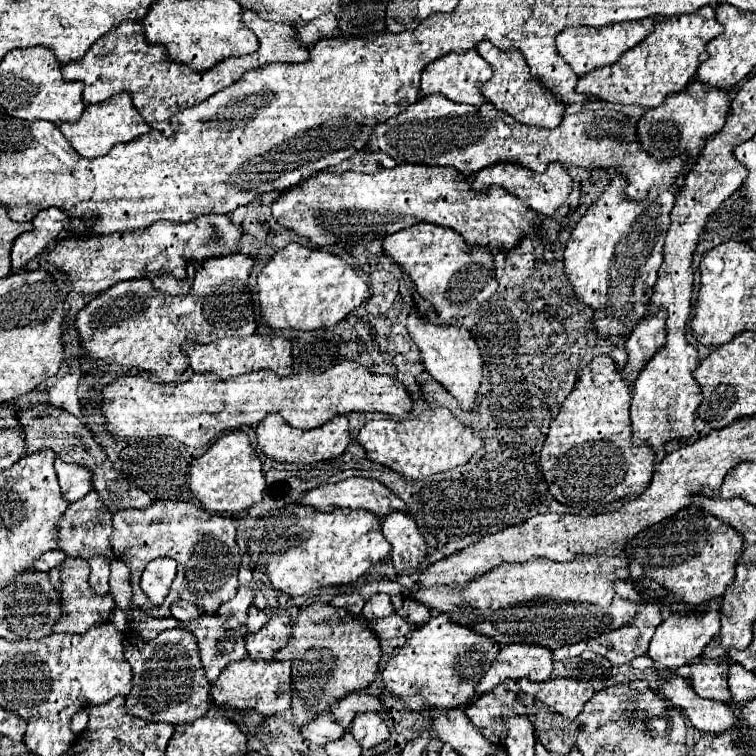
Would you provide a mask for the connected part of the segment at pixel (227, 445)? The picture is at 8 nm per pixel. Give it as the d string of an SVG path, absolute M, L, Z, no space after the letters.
M233 430L217 438L217 442L203 456L193 460L189 488L209 512L241 512L261 502L265 474L261 470L261 460L249 442L249 436L245 432Z

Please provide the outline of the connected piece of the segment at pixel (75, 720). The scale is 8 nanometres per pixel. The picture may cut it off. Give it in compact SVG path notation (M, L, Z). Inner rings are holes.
M83 708L83 710L79 710L79 712L71 718L71 732L79 734L79 732L85 730L85 726L87 726L87 712L85 712L85 708Z

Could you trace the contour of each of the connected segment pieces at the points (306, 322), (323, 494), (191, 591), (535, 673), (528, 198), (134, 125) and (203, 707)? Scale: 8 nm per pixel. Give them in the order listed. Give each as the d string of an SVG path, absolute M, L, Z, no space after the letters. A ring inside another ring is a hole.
M297 242L287 244L269 260L269 264L257 276L257 288L263 322L271 328L297 328L297 330L327 328L341 322L353 308L357 308L363 300L369 298L369 286L361 280L357 268L349 266L345 260L331 252L301 246Z
M349 478L337 484L313 488L303 494L301 504L323 512L331 512L335 508L365 508L377 516L387 516L393 510L407 510L399 496L387 490L381 482L369 478Z
M157 500L145 510L121 510L113 516L113 534L111 548L117 560L125 562L131 572L133 586L133 602L147 614L155 618L169 616L169 606L175 600L187 600L199 606L203 612L217 612L217 608L235 596L237 568L239 568L239 548L235 542L235 526L231 518L223 518L217 514L209 514L193 504L193 502L175 502L175 500ZM169 556L179 562L177 576L173 586L161 606L155 606L145 592L139 588L141 574L145 566L159 558Z
M509 644L503 646L497 658L493 660L489 672L483 676L483 682L479 682L479 694L491 692L499 682L505 682L509 678L521 680L529 678L531 682L543 682L549 680L553 670L551 650L543 646L525 646L525 644Z
M497 162L495 166L487 166L487 168L479 170L479 174L475 174L475 182L473 182L473 188L475 190L485 190L489 186L505 188L507 192L511 192L519 200L527 202L527 206L531 206L535 212L539 212L543 216L553 216L557 212L557 208L571 194L573 180L567 174L565 166L559 164L559 162L551 162L547 166L547 170L541 172L541 174L535 174L533 170L527 170L527 168L523 168L523 166L515 164L515 162Z
M121 92L119 96L113 96L107 102L87 106L85 112L81 114L79 122L59 124L59 130L63 132L63 136L71 142L71 146L81 156L85 156L85 158L97 158L97 156L109 154L115 144L131 142L131 140L147 134L151 130L151 126L137 114L131 96L127 92Z
M173 628L163 630L149 642L125 642L125 660L133 668L133 690L125 698L127 714L169 724L185 724L207 714L209 682L199 660L195 636L191 636L189 630Z

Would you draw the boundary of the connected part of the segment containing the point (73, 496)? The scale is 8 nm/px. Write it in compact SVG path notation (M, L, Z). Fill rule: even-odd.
M55 458L55 470L61 486L61 494L67 502L81 500L91 490L91 470L75 464L67 464Z

